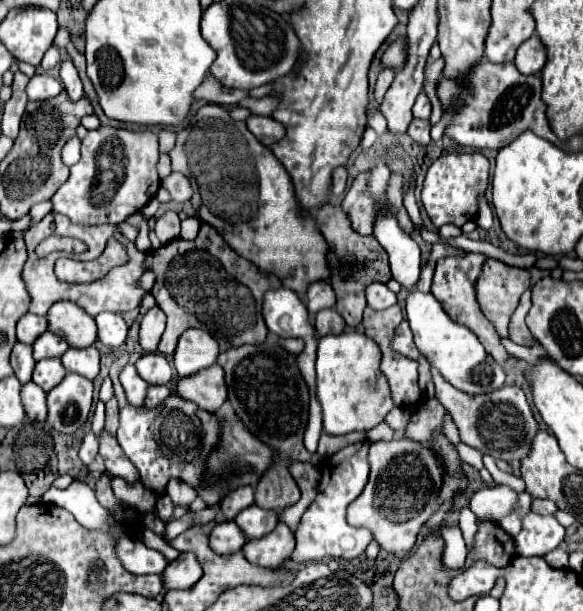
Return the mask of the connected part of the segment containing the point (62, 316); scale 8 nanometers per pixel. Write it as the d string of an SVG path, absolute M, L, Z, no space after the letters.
M69 300L55 302L55 306L49 308L47 320L49 330L61 334L69 342L69 346L87 348L97 340L95 318L89 318L85 310L81 310L77 304Z

